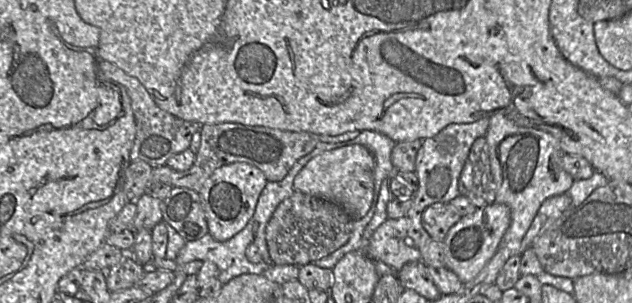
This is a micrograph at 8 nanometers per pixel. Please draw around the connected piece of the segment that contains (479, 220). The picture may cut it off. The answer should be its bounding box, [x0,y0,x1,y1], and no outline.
[443,202,511,284]

